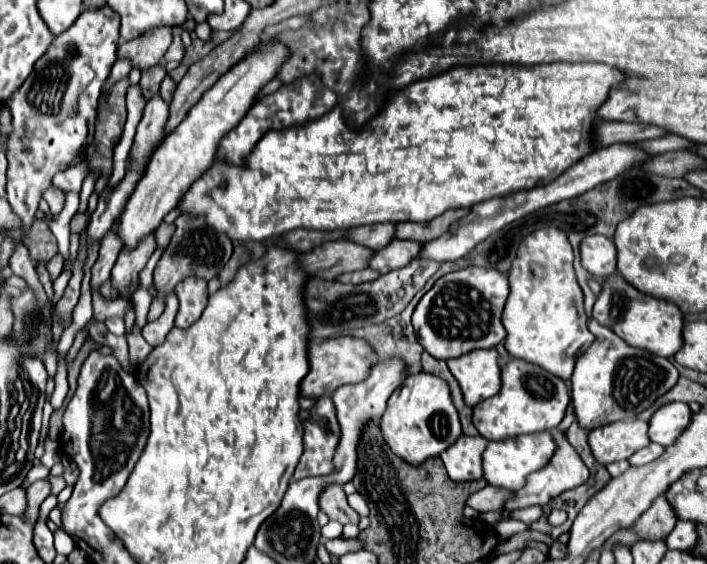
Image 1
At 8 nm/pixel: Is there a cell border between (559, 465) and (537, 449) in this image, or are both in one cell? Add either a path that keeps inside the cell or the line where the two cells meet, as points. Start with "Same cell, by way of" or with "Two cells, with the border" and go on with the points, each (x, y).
Two cells, with the border (513, 493), (521, 490), (526, 485), (530, 474), (544, 468), (552, 459), (556, 451), (556, 443), (551, 435), (551, 431)

